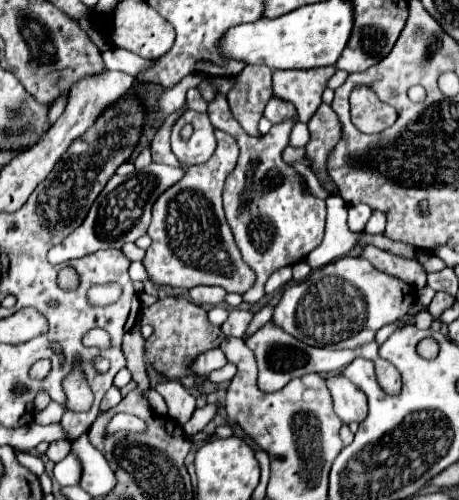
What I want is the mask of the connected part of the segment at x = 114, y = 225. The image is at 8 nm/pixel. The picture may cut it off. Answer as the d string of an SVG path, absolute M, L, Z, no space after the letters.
M150 163L142 171L134 171L126 177L114 175L94 205L90 207L84 223L76 227L60 245L52 247L48 253L50 263L64 263L70 259L86 257L90 253L96 253L100 249L110 249L110 247L122 247L128 241L136 241L138 237L146 235L148 225L150 225L150 209L154 201L164 193L170 185L174 185L182 177L182 169L170 167L170 165L160 165L160 163Z

